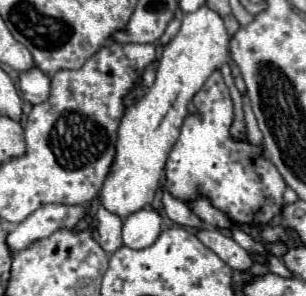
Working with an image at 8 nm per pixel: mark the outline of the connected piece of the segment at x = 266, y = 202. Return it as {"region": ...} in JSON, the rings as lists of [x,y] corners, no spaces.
{"region":[[[214,71],[214,75],[210,75],[210,79],[204,83],[198,95],[194,95],[194,105],[198,107],[202,115],[200,119],[196,115],[188,115],[180,129],[180,137],[176,145],[172,147],[168,161],[166,161],[166,189],[172,193],[172,197],[186,201],[190,199],[190,195],[194,195],[194,191],[198,191],[198,187],[202,187],[202,191],[206,191],[206,195],[214,199],[214,205],[222,207],[222,211],[226,211],[234,223],[248,223],[252,227],[268,223],[284,207],[282,195],[286,191],[286,183],[282,175],[278,175],[278,169],[274,167],[274,163],[262,157],[264,151],[260,147],[252,145],[250,141],[234,141],[230,137],[234,105],[232,105],[228,87],[222,81],[220,71]]]}

